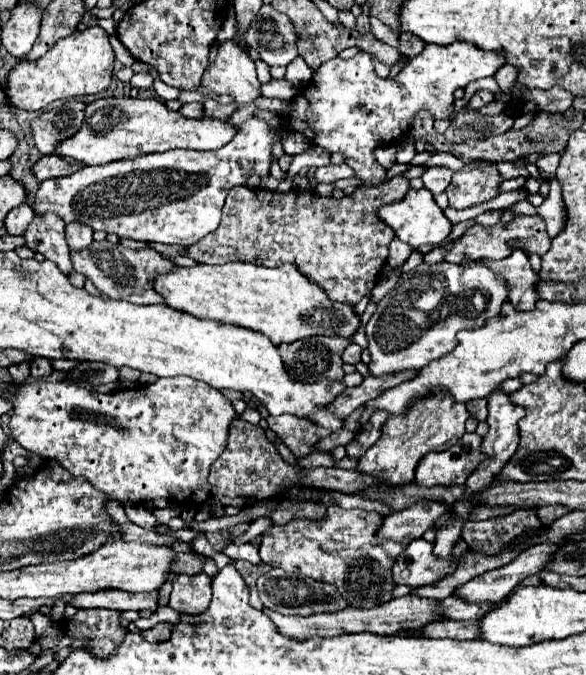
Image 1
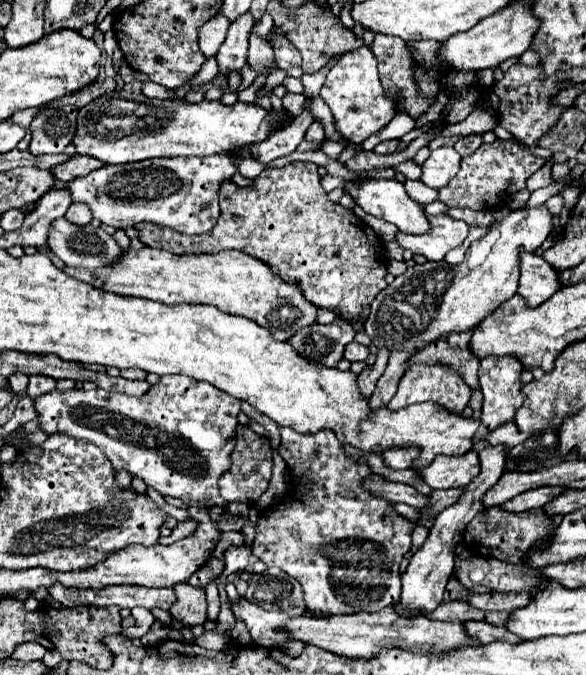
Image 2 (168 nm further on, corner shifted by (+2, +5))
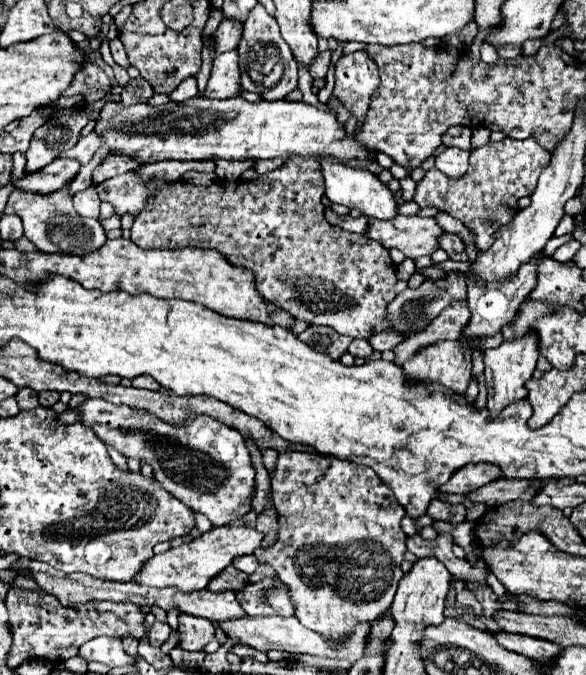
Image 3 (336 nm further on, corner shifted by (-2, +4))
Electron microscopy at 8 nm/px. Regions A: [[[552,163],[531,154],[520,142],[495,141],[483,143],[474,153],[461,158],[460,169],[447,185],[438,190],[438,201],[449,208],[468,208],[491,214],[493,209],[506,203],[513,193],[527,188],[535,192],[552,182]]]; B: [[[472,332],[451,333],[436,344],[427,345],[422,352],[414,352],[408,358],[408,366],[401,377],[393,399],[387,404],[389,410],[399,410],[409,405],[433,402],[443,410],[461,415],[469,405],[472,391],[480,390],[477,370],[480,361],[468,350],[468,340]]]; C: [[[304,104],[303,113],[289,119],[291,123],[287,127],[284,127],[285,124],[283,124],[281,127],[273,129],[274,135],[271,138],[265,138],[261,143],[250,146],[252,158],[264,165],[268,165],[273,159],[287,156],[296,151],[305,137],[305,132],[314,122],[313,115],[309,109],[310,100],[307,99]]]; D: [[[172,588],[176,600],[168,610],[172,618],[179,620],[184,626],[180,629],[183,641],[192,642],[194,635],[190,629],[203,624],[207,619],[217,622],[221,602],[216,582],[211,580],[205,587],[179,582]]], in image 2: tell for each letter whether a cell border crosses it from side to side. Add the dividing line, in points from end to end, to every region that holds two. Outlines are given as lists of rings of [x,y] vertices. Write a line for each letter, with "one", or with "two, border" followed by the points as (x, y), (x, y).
A: two, border (547, 161), (526, 179), (526, 187)
B: two, border (407, 367), (418, 363), (438, 364), (448, 367), (472, 390)
C: one
D: two, border (204, 587), (206, 603), (207, 618)

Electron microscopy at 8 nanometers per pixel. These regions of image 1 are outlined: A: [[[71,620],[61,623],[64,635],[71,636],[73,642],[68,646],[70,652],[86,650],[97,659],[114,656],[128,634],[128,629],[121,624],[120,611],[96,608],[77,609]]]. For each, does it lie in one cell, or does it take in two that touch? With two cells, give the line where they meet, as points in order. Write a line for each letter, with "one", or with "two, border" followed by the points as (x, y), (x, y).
A: one

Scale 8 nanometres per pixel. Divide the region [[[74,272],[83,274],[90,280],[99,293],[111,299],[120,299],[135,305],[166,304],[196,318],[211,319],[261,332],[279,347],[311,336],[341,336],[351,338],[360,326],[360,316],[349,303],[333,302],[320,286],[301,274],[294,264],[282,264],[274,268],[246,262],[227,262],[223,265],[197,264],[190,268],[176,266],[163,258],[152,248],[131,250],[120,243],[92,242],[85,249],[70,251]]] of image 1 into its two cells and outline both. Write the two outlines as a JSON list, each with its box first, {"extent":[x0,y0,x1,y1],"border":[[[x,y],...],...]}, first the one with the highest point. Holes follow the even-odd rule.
[{"extent":[70,239,175,305],"border":[[[107,239],[103,242],[92,242],[85,249],[70,251],[70,259],[74,272],[83,274],[90,280],[99,293],[111,299],[120,299],[135,305],[164,304],[163,297],[153,289],[155,277],[171,271],[175,263],[163,258],[152,248],[131,250],[120,243],[112,243]]]},{"extent":[153,262,360,347],"border":[[[227,262],[223,265],[197,264],[190,268],[176,266],[155,277],[153,289],[163,297],[164,303],[177,311],[196,318],[211,319],[261,332],[279,347],[311,336],[341,336],[351,338],[360,326],[360,316],[349,303],[333,302],[320,286],[301,274],[294,264],[282,264],[274,268],[246,262]]]}]

